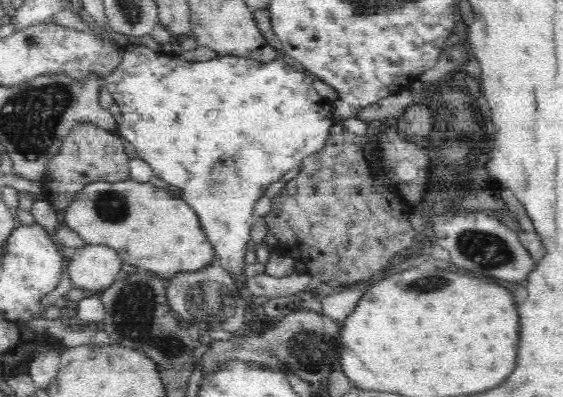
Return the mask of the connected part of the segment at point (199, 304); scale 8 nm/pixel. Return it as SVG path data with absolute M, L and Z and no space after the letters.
M218 263L197 271L181 272L166 280L166 298L181 320L201 329L235 332L246 328L249 319L247 305L240 295L235 279Z

